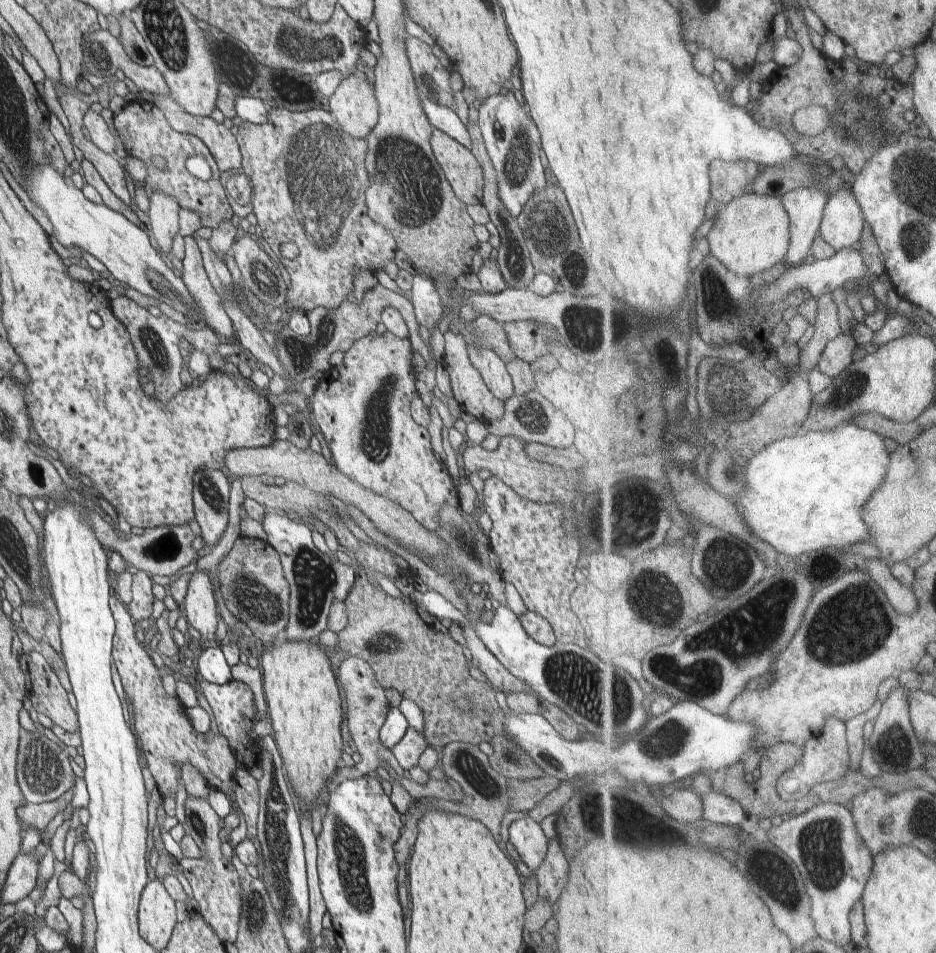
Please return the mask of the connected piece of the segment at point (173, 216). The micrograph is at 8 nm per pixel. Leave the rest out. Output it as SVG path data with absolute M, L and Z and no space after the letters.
M154 192L149 197L148 212L150 226L147 231L158 252L167 260L172 257L172 240L178 233L178 212L181 208L177 200L172 200L171 197L170 193Z

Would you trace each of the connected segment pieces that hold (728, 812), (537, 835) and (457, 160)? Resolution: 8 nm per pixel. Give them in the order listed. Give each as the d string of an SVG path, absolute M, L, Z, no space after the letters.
M714 789L703 796L706 802L705 817L712 822L740 826L749 816L746 807L735 798Z
M529 815L520 816L509 826L509 841L514 845L521 861L536 873L546 858L549 844L540 824Z
M433 129L430 144L456 196L467 205L482 204L483 170L476 152L468 150L440 129Z

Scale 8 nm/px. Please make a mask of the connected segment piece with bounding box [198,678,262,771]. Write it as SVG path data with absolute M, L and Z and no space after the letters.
M202 678L199 679L198 688L200 688L212 708L218 732L226 738L230 750L240 761L240 764L249 771L252 770L253 767L258 766L257 760L260 748L258 748L258 741L252 740L250 731L251 727L258 725L257 723L260 722L262 717L261 714L257 713L252 690L241 680L232 679L223 685L217 685L204 679L202 680Z

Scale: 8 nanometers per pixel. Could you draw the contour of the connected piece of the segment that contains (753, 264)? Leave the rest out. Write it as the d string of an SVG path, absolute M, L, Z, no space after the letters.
M746 193L727 206L722 206L718 224L714 226L710 240L714 254L740 276L754 276L784 263L792 244L792 218L783 198Z

